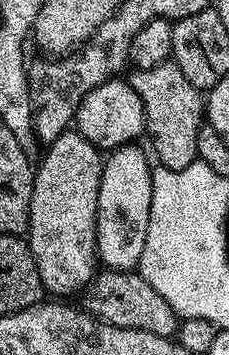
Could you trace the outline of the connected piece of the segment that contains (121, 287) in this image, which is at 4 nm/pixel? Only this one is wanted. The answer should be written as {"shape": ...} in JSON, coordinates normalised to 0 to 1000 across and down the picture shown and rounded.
{"shape":[[[459,758],[410,772],[349,842],[349,862],[437,910],[502,915],[520,927],[607,927],[725,949],[773,941],[782,890],[712,848],[712,837],[694,837],[694,825],[677,825],[677,814],[659,814],[659,803],[642,803],[642,792],[594,761]]]}

